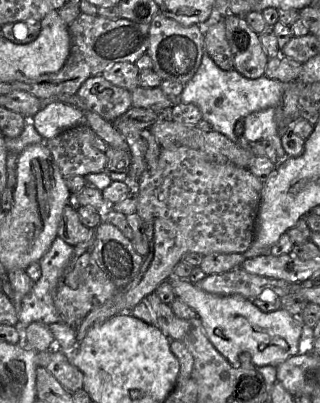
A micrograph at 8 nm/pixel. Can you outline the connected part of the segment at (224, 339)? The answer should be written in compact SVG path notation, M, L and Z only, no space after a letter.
M172 274L169 277L175 297L195 310L210 342L234 367L275 367L299 354L298 344L304 326L299 315L283 309L263 312L241 295L216 295L201 290L188 279Z

